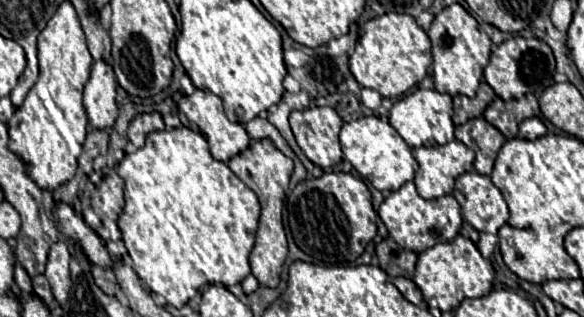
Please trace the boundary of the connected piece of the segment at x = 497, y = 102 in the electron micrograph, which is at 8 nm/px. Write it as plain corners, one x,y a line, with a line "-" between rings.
531,94
523,96
518,100
510,100
503,102
501,98
495,98
483,112
483,118
493,124
495,128
499,128
499,132
505,138
515,138
517,136
517,126
524,119
530,117
539,117
544,120
549,134
564,134
542,116
536,98

